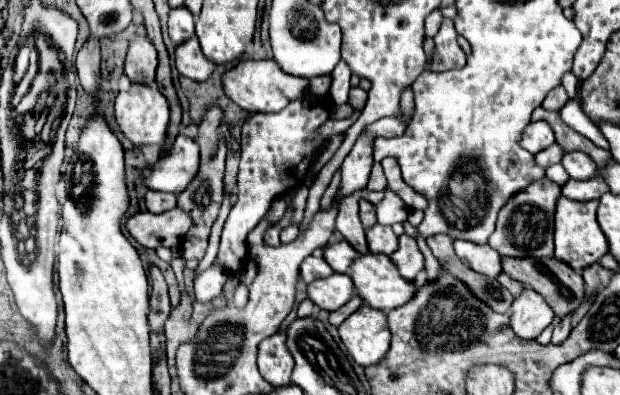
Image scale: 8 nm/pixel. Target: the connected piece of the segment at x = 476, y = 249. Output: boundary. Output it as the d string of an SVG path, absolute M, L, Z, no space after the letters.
M455 240L455 254L467 268L487 278L497 278L501 274L501 256L489 248L489 244L477 246L467 240Z

